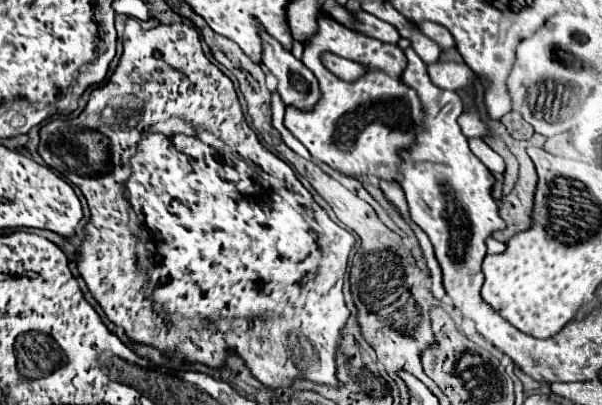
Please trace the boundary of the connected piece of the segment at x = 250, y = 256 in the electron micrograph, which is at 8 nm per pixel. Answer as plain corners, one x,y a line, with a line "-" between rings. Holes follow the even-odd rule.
127,19
127,25
125,25
125,33
123,33
123,55
121,55
121,61
119,61
119,65
117,65
117,69
115,69
115,71
113,71
113,75
111,75
111,77
109,77
109,79
107,79
107,83
103,83
103,85
101,85
101,87
97,87
97,89
95,89
95,91
93,91
93,95
91,95
91,99
89,99
89,107
103,107
103,105
105,105
105,109
103,109
103,111
101,111
101,113
99,113
99,115
97,115
97,119
99,119
99,125
93,125
93,123
83,123
83,119
85,119
85,117
87,117
87,115
89,115
89,111
85,111
85,113
83,113
83,115
81,115
81,117
79,117
79,121
65,121
65,119
55,119
55,121
49,121
49,123
45,123
45,125
43,125
43,127
41,127
41,131
39,131
39,135
41,135
41,141
39,141
39,155
41,155
41,157
43,157
43,161
45,161
45,163
47,163
47,165
49,165
49,167
51,167
51,169
55,169
55,171
57,171
57,173
59,173
59,175
61,175
61,177
65,177
65,179
67,179
67,181
71,181
71,183
73,183
73,185
77,185
77,187
79,187
79,189
81,189
81,193
83,193
83,195
85,195
85,199
87,199
87,203
89,203
89,209
91,209
91,221
89,221
89,225
87,225
87,231
89,231
89,235
87,235
87,239
85,239
85,241
83,241
83,247
81,247
81,259
79,259
79,273
81,273
81,277
83,277
83,279
85,279
85,283
87,283
87,289
89,289
89,293
91,293
91,295
93,295
93,297
95,297
95,301
97,301
97,303
99,303
99,305
101,305
101,309
103,309
103,311
105,311
105,315
107,315
107,319
109,319
109,321
111,321
111,323
115,323
115,325
119,325
119,327
123,327
123,329
125,329
125,333
127,333
127,337
129,337
129,339
131,339
131,341
137,341
137,343
147,343
147,345
151,345
151,347
155,347
155,349
159,349
159,351
165,351
165,353
171,353
171,355
173,355
173,357
179,357
179,359
185,359
185,361
199,361
199,363
205,363
205,365
207,365
207,367
221,367
221,365
223,365
223,363
225,363
225,361
221,361
221,359
225,359
225,357
227,357
227,353
235,353
235,355
239,355
239,357
241,357
241,359
245,359
245,363
247,363
247,365
249,365
249,369
251,369
251,373
253,373
253,377
257,377
257,379
259,379
259,381
261,381
261,383
263,383
263,385
267,385
267,387
271,387
271,389
277,389
277,387
291,387
291,381
293,381
293,379
295,379
295,377
301,377
301,379
309,379
309,381
315,381
315,383
323,383
323,385
337,385
337,377
335,377
335,349
337,349
337,341
339,341
339,339
341,339
341,329
343,329
343,327
345,327
345,323
347,323
347,319
349,319
349,309
347,309
347,307
345,307
345,301
343,301
343,293
341,293
341,281
343,281
343,277
345,277
345,273
347,273
347,271
345,271
345,263
347,263
347,255
349,255
349,251
351,251
351,247
353,247
353,243
355,243
355,237
353,237
353,235
351,235
351,233
349,233
349,231
347,231
347,229
343,229
343,227
339,227
339,225
335,225
335,223
333,223
333,221
331,221
331,219
329,219
329,217
327,217
327,213
325,213
325,211
323,211
323,209
321,209
321,207
319,207
319,205
317,205
317,203
315,203
315,201
313,201
313,197
311,197
311,193
309,193
309,191
307,191
307,189
305,189
305,187
303,187
303,185
301,185
301,183
299,183
299,179
297,179
297,177
295,177
295,173
293,173
293,169
291,169
291,167
289,167
289,165
287,165
287,163
285,163
285,161
283,161
283,159
279,159
279,157
277,157
277,155
275,155
275,153
271,153
271,151
269,151
269,149
267,149
267,147
263,147
263,145
261,145
261,143
259,143
259,139
257,139
257,135
256,135
256,134
255,134
255,132
254,132
254,131
253,131
253,130
252,130
252,129
251,129
251,128
250,128
250,127
249,127
249,125
248,125
248,124
247,124
247,123
245,123
245,119
243,119
243,115
241,115
241,107
239,107
239,101
237,101
237,95
235,95
235,89
233,89
233,83
231,83
231,79
229,79
229,77
225,77
225,75
223,75
223,73
221,73
221,71
219,71
219,69
217,69
217,67
215,67
215,65
213,65
213,63
211,63
211,61
209,61
209,59
207,59
207,57
205,57
205,53
203,53
203,47
201,47
201,39
199,39
199,31
197,31
197,29
195,29
195,27
193,27
193,25
185,25
185,23
177,23
177,25
171,25
171,27
153,27
153,29
149,29
149,31
145,31
145,29
143,29
143,27
141,27
141,25
139,25
139,21
137,21
137,19
-
139,99
142,99
142,100
143,100
143,102
142,102
142,103
145,103
145,106
146,106
146,105
148,105
148,104
151,104
151,105
155,105
155,106
154,106
154,108
153,108
153,109
155,109
155,111
154,111
154,112
155,112
155,113
156,113
156,112
157,112
157,111
159,111
159,112
173,112
173,117
178,117
178,118
181,118
181,119
187,119
187,121
191,121
191,123
193,123
193,127
195,127
195,131
198,131
198,130
199,130
199,129
205,129
205,130
207,130
207,132
208,132
208,133
210,133
210,135
212,135
212,139
211,139
211,138
210,138
210,140
204,140
204,139
202,139
202,137
201,137
201,135
199,135
199,134
198,134
198,133
197,133
197,139
199,139
199,140
200,140
200,141
202,141
202,142
204,142
204,143
206,143
206,144
207,144
207,145
208,145
208,146
209,146
209,147
207,147
207,145
203,145
203,143
199,143
199,141
197,141
197,139
165,139
165,137
163,137
163,135
159,135
159,133
151,133
151,135
147,135
147,136
145,136
145,137
144,137
144,138
143,138
143,139
142,139
142,140
141,140
141,141
140,141
140,142
139,142
139,144
138,144
138,146
137,146
137,151
135,151
135,155
133,155
133,157
131,157
131,179
129,179
129,177
127,177
127,155
115,155
115,137
117,137
117,133
119,133
119,137
123,137
123,141
125,141
125,139
127,139
127,133
125,133
125,129
119,129
119,117
117,117
117,119
115,119
115,121
109,121
109,115
127,115
127,117
131,117
131,123
133,123
133,125
131,125
131,127
137,127
137,125
139,125
-
303,275
315,275
315,279
307,279
307,281
305,281
305,283
303,283

